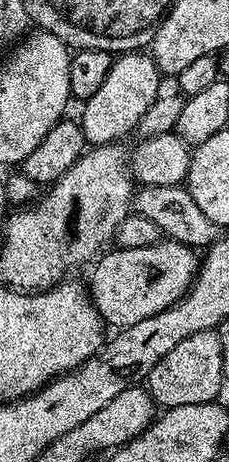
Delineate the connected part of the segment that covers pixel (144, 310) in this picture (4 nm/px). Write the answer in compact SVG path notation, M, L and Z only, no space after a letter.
M169 238L152 246L115 247L113 251L97 257L94 273L88 279L88 291L103 320L115 329L144 322L144 318L152 318L152 314L160 314L160 310L168 310L181 300L194 283L200 263L195 249Z

